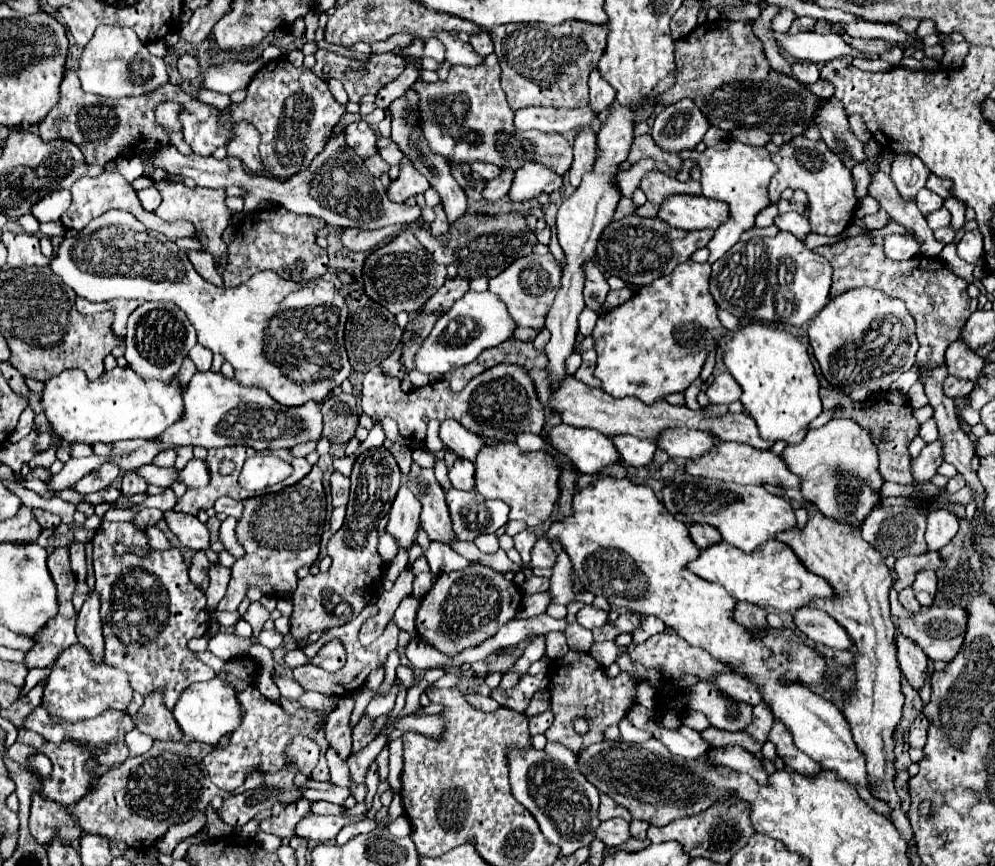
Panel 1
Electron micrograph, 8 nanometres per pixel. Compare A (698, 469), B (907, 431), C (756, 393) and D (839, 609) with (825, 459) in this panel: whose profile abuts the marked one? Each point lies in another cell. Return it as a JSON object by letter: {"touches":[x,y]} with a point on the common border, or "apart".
{"A":{"touches":[791,471]},"B":{"touches":[869,438]},"C":{"touches":[800,440]},"D":{"touches":[837,521]}}

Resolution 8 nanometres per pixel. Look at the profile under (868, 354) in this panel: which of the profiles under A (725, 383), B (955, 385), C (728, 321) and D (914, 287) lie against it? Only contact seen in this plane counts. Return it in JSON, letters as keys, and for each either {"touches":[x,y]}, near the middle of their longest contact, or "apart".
{"A":"apart","B":"apart","C":"apart","D":{"touches":[890,297]}}

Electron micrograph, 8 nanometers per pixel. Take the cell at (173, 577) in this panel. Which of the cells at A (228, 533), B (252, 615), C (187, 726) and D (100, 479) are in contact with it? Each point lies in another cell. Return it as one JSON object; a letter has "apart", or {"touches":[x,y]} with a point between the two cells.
{"A":"apart","B":"apart","C":{"touches":[190,685]},"D":"apart"}

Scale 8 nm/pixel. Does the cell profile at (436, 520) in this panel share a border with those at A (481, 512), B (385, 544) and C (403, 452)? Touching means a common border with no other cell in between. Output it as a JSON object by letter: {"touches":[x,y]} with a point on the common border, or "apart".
{"A":{"touches":[449,516]},"B":"apart","C":{"touches":[409,470]}}

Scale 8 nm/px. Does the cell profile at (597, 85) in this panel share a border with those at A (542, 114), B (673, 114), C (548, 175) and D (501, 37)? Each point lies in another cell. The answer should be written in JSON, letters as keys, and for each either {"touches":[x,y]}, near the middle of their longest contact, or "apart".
{"A":{"touches":[592,110]},"B":"apart","C":"apart","D":{"touches":[588,86]}}

